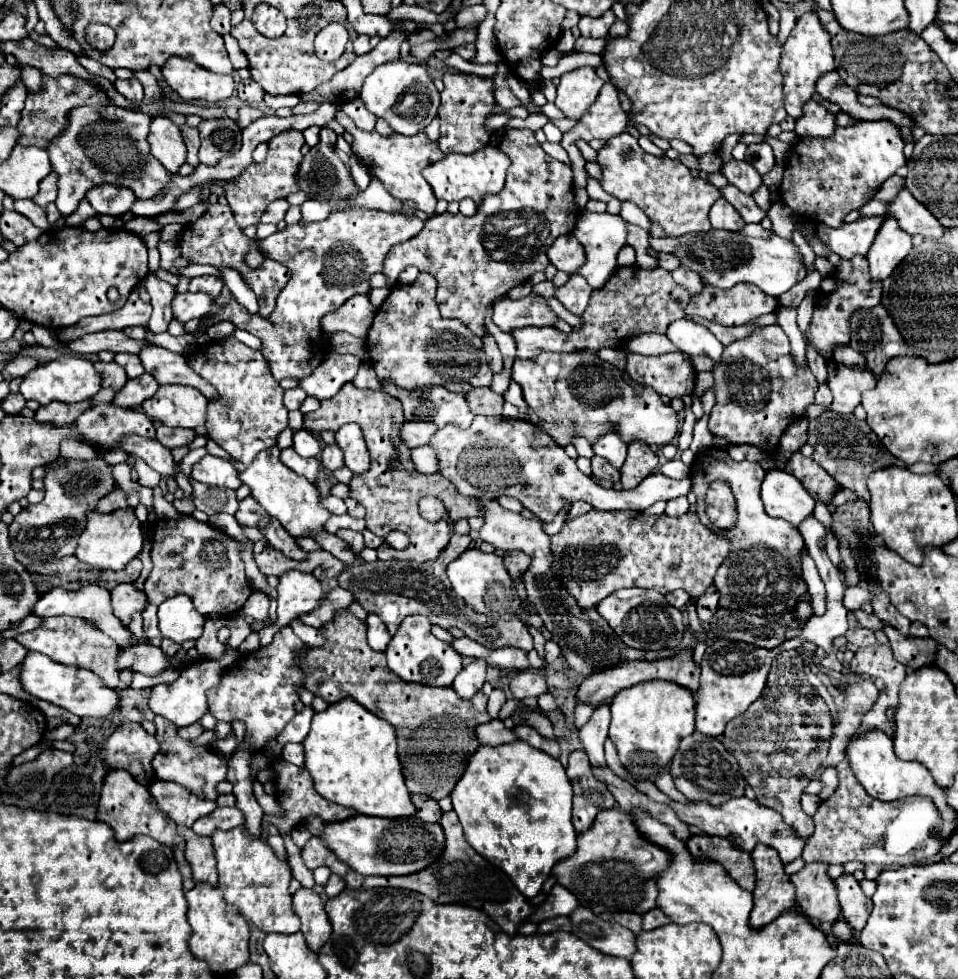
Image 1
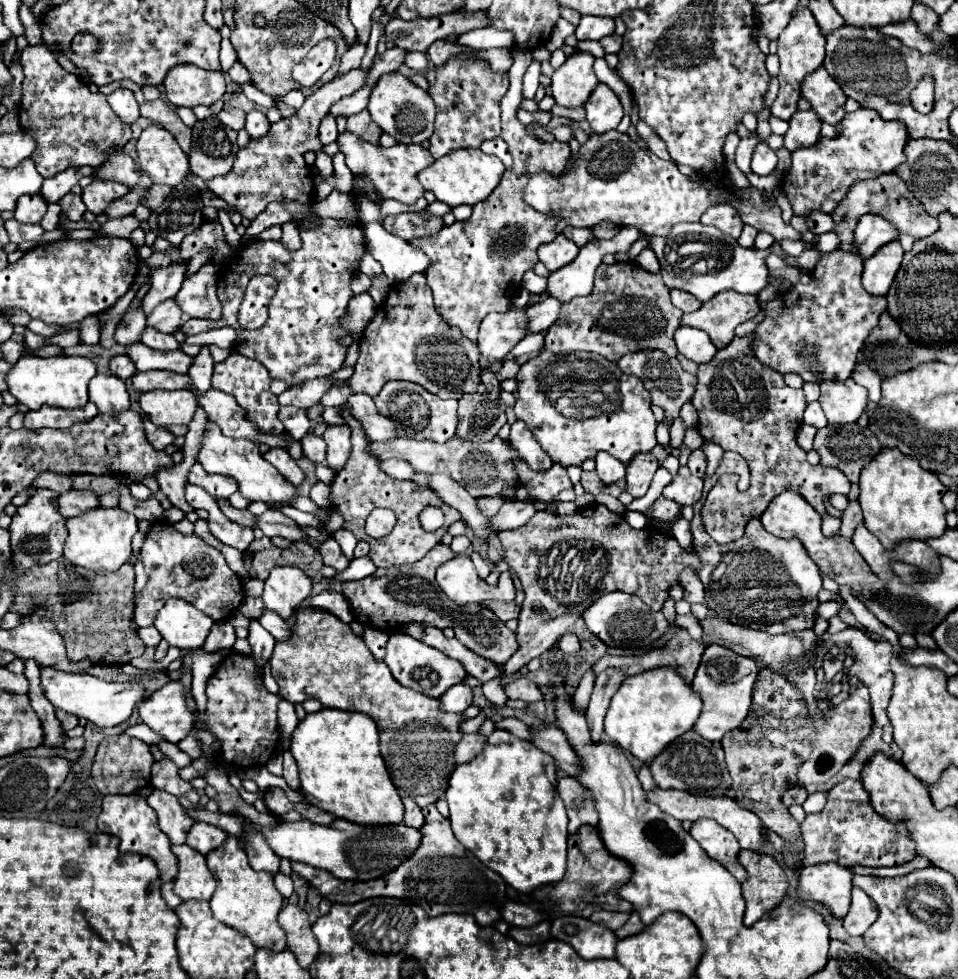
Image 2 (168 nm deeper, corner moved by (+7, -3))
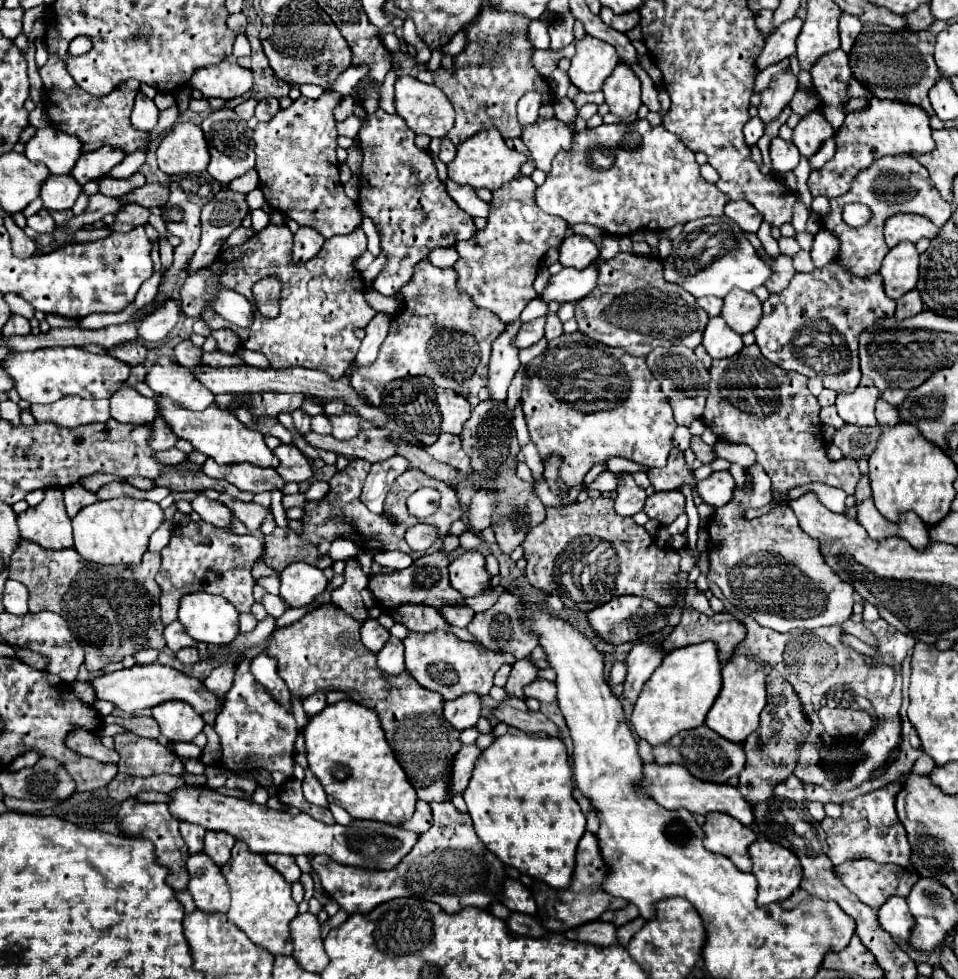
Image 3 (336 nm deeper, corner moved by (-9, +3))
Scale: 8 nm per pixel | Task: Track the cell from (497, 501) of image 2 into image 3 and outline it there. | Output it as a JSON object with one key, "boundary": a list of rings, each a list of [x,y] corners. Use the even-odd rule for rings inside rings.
{"boundary":[[[478,491],[472,497],[470,509],[468,509],[468,531],[472,533],[480,533],[490,525],[492,519],[492,511],[494,511],[494,501],[496,501],[496,493],[494,491]]]}

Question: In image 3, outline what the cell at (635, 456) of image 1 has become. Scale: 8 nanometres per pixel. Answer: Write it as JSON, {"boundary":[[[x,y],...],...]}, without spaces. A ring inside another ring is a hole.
{"boundary":[[[672,449],[666,467],[662,467],[662,469],[650,469],[648,477],[650,477],[652,487],[656,491],[672,491],[672,489],[682,489],[684,485],[692,485],[694,504],[699,506],[702,503],[700,497],[698,497],[698,493],[696,493],[696,487],[694,487],[696,485],[694,471],[686,465],[684,455],[678,449]]]}

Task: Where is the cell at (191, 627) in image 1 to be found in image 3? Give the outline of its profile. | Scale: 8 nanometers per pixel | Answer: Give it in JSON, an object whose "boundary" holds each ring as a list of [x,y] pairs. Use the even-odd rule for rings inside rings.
{"boundary":[[[204,591],[184,595],[180,601],[178,621],[184,625],[190,637],[214,645],[228,645],[228,641],[208,639],[234,639],[238,631],[238,611],[220,595],[208,595]]]}

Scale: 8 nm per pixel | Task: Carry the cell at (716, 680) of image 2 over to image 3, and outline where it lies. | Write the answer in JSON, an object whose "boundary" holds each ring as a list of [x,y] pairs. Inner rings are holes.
{"boundary":[[[732,657],[732,661],[724,665],[722,677],[724,677],[724,685],[716,703],[708,711],[706,725],[712,731],[716,731],[720,737],[734,743],[742,743],[758,727],[760,713],[766,705],[766,685],[764,685],[766,673],[762,665],[750,657]]]}

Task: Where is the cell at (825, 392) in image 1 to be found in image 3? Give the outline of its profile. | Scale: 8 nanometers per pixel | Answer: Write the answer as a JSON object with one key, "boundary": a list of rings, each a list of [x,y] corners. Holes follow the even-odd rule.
{"boundary":[[[832,405],[832,407],[822,407],[822,411],[820,411],[820,421],[822,421],[822,425],[834,425],[834,427],[838,427],[838,429],[844,425],[844,421],[838,417],[834,405]]]}

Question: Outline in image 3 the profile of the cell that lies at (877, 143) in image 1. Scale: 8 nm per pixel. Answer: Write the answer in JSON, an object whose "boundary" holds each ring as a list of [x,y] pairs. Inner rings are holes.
{"boundary":[[[872,97],[862,111],[846,115],[844,125],[836,131],[836,155],[822,169],[810,173],[808,185],[812,197],[824,195],[832,199],[844,195],[858,171],[884,155],[932,151],[934,139],[930,133],[932,129],[928,125],[928,115],[918,105],[904,105],[902,101],[880,101],[878,97]]]}

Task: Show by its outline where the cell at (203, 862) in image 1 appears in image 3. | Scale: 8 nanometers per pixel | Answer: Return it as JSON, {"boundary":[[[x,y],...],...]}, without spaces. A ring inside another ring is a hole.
{"boundary":[[[206,853],[190,855],[186,867],[190,873],[188,891],[192,893],[196,907],[204,913],[226,913],[230,889],[220,867]]]}

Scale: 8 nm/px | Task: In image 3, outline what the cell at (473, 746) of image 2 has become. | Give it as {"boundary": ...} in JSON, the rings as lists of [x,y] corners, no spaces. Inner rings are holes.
{"boundary":[[[468,745],[462,747],[454,761],[452,761],[452,773],[450,773],[450,781],[448,781],[448,799],[452,799],[454,795],[462,795],[466,791],[466,785],[470,781],[474,763],[480,755],[480,749],[476,745]]]}

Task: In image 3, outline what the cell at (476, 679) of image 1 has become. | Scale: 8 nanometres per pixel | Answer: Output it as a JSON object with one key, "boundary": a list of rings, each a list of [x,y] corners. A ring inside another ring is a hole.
{"boundary":[[[468,693],[464,697],[458,697],[456,701],[446,701],[444,719],[458,731],[474,727],[476,721],[480,719],[480,697]]]}

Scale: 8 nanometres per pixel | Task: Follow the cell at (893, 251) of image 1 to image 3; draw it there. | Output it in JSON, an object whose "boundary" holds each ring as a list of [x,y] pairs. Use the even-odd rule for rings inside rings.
{"boundary":[[[902,241],[884,257],[880,275],[884,277],[884,291],[890,299],[900,299],[918,283],[918,251],[912,243]]]}

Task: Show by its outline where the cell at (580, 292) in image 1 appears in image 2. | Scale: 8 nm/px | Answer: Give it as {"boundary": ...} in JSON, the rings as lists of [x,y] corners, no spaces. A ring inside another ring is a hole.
{"boundary":[[[544,299],[540,303],[534,303],[528,307],[528,331],[530,333],[538,333],[538,331],[546,331],[548,327],[552,327],[552,323],[556,323],[556,319],[560,319],[560,299]]]}

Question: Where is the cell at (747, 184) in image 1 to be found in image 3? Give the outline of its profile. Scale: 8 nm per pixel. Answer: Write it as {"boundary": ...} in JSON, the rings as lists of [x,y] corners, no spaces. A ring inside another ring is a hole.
{"boundary":[[[784,69],[770,79],[768,89],[762,91],[762,103],[758,107],[758,115],[764,119],[764,123],[770,123],[782,113],[782,109],[792,101],[796,89],[798,77],[792,73],[792,69]]]}

